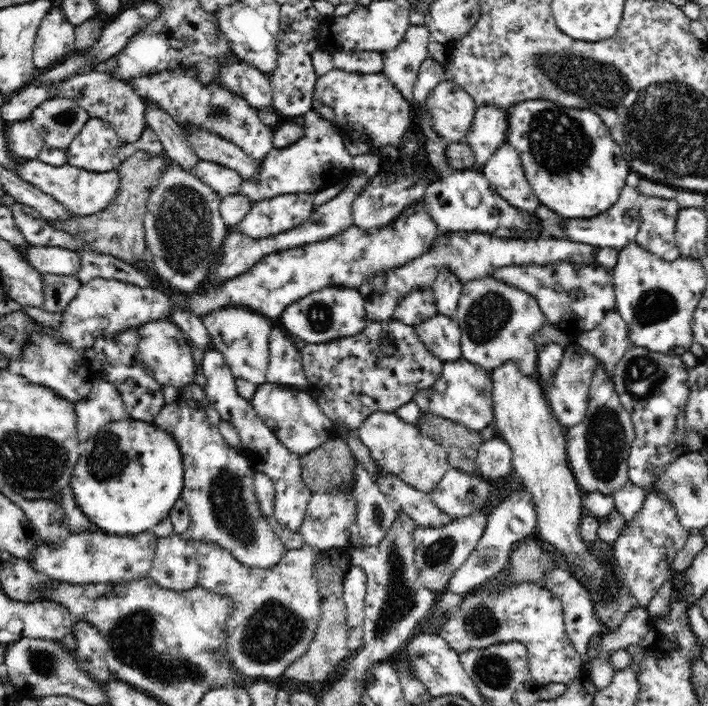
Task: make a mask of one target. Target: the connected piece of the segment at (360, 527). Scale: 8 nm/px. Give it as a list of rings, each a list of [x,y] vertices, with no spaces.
[[[362,463],[355,464],[356,522],[355,531],[362,537],[364,546],[378,544],[390,530],[400,509],[393,506],[387,495],[380,492],[378,483],[370,476]]]

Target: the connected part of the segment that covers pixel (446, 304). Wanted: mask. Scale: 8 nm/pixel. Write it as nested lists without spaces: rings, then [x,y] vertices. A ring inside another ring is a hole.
[[[440,270],[430,286],[439,315],[454,317],[462,294],[462,283],[450,270]]]

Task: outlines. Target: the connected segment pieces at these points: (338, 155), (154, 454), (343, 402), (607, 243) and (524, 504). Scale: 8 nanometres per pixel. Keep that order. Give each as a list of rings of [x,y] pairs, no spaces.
[[[316,110],[303,115],[305,134],[294,144],[284,148],[274,147],[265,156],[257,178],[244,181],[240,194],[253,202],[274,198],[282,194],[314,193],[330,184],[339,183],[352,167],[352,159],[344,147],[344,135]]]
[[[114,420],[80,445],[80,456],[70,481],[73,497],[82,512],[99,530],[111,535],[135,535],[151,531],[170,514],[173,504],[181,498],[184,486],[182,453],[173,436],[144,420]]]
[[[398,319],[369,322],[358,334],[323,343],[305,343],[299,351],[310,396],[334,426],[352,429],[358,428],[373,412],[396,412],[403,404],[415,400],[418,393],[430,388],[442,374],[443,360],[424,346],[415,325],[404,324]]]
[[[626,185],[620,194],[618,203],[614,204],[603,214],[588,219],[561,219],[565,238],[576,243],[590,244],[590,247],[600,249],[612,248],[620,251],[628,244],[635,243],[635,237],[640,227],[640,208],[642,202],[644,202],[644,195],[639,192],[639,188]]]
[[[521,486],[501,500],[493,511],[487,516],[485,531],[482,533],[481,539],[478,541],[474,552],[470,553],[466,562],[454,573],[454,576],[447,582],[448,591],[454,594],[464,595],[470,592],[474,587],[484,585],[488,580],[492,579],[509,561],[510,552],[514,542],[522,540],[530,534],[536,533],[537,514],[530,491],[526,491]]]

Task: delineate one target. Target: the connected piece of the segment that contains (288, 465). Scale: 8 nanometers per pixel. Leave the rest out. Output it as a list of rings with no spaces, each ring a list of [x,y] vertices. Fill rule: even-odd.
[[[208,347],[202,356],[202,368],[206,377],[205,393],[209,404],[220,413],[222,421],[228,421],[241,438],[242,454],[246,456],[254,472],[260,471],[270,479],[275,486],[275,500],[273,507],[277,522],[287,529],[298,531],[305,517],[313,491],[303,481],[299,456],[281,444],[280,439],[268,428],[264,421],[256,414],[251,401],[242,398],[235,385],[235,376],[228,368],[222,353],[215,347]]]

